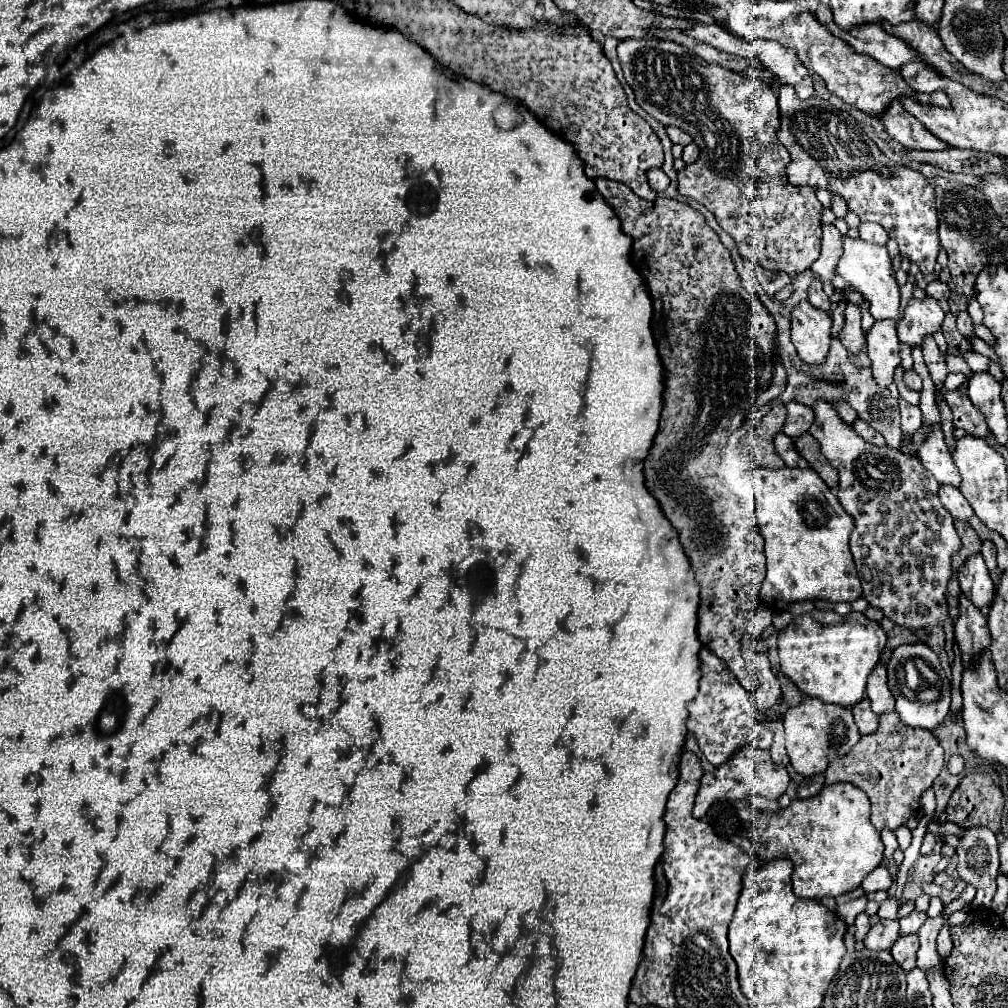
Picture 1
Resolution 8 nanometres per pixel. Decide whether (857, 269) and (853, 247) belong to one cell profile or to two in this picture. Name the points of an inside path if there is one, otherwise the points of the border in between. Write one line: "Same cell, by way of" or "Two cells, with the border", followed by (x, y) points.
Same cell, by way of (856, 258)

